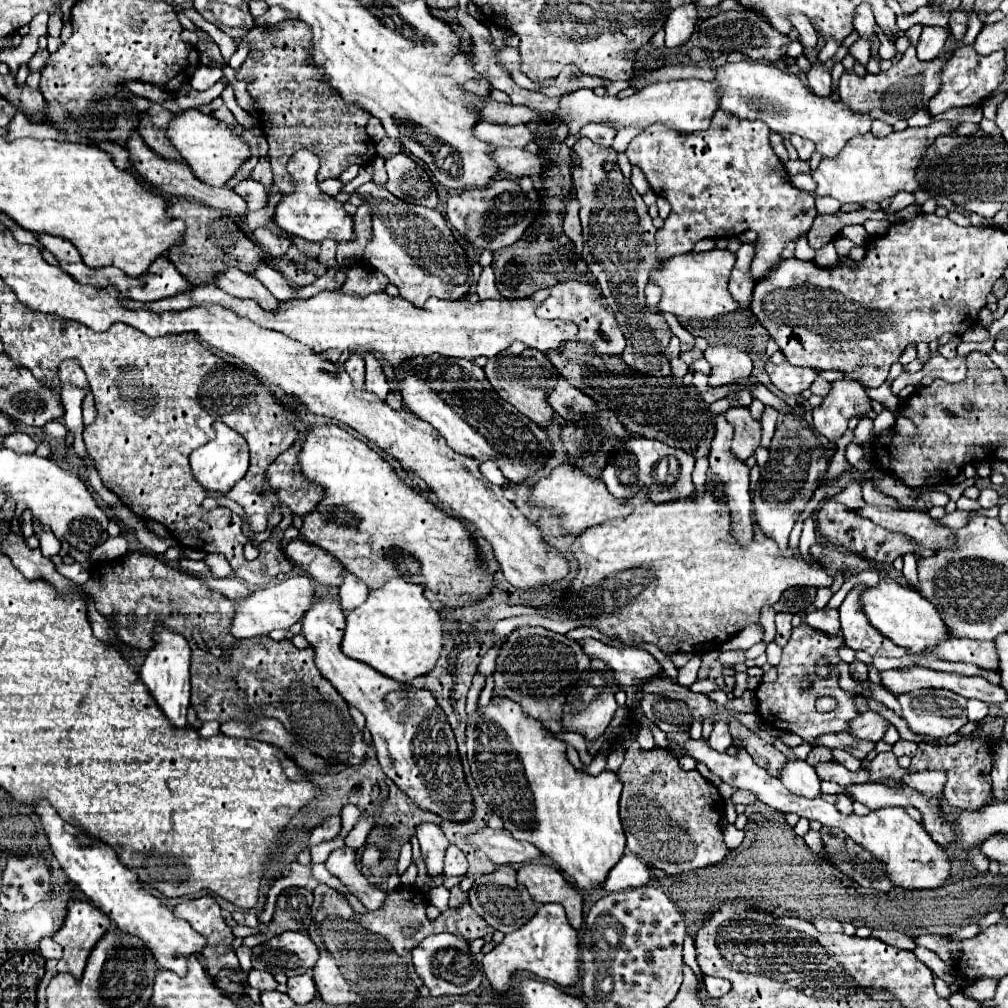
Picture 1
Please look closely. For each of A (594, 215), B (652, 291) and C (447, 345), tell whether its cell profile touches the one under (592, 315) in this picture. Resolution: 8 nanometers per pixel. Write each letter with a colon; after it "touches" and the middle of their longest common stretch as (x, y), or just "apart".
A: touches (614, 319)
B: apart
C: touches (558, 318)

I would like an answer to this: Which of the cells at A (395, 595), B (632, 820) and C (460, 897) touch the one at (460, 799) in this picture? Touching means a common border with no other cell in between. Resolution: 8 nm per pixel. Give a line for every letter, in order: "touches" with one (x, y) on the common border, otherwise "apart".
A: touches (364, 662)
B: apart
C: apart

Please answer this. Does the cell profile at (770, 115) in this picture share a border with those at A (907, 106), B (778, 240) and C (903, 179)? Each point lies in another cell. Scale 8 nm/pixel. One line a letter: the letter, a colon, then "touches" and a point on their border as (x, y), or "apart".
A: touches (856, 110)
B: touches (746, 118)
C: touches (845, 145)

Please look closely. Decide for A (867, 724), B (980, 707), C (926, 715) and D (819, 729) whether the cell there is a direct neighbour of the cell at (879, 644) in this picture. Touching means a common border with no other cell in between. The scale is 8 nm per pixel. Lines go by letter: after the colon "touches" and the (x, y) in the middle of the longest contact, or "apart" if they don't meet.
A: apart
B: apart
C: apart
D: touches (843, 636)

